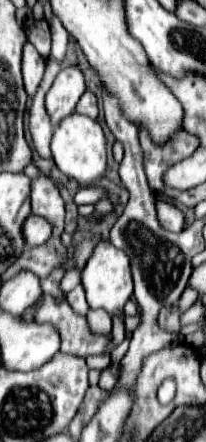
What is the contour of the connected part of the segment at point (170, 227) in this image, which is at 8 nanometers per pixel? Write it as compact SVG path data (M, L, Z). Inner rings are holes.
M156 199L156 211L158 211L158 221L166 231L178 233L184 229L184 213L178 207L174 207L170 201Z

